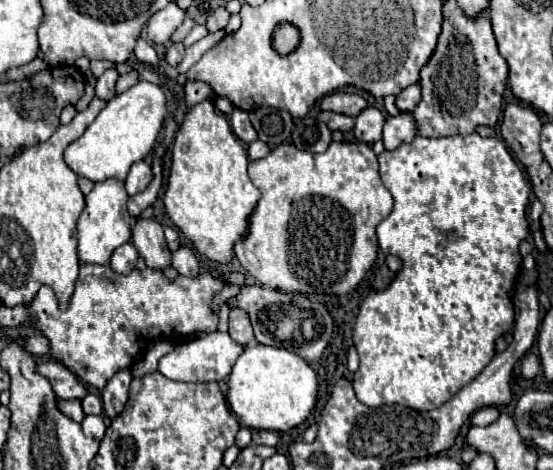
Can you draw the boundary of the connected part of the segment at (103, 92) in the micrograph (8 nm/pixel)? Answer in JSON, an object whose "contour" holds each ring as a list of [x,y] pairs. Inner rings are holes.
{"contour":[[[109,68],[103,76],[97,78],[97,86],[95,86],[95,96],[101,98],[103,102],[109,102],[113,100],[117,94],[115,94],[115,82],[117,82],[117,70],[115,68]]]}

